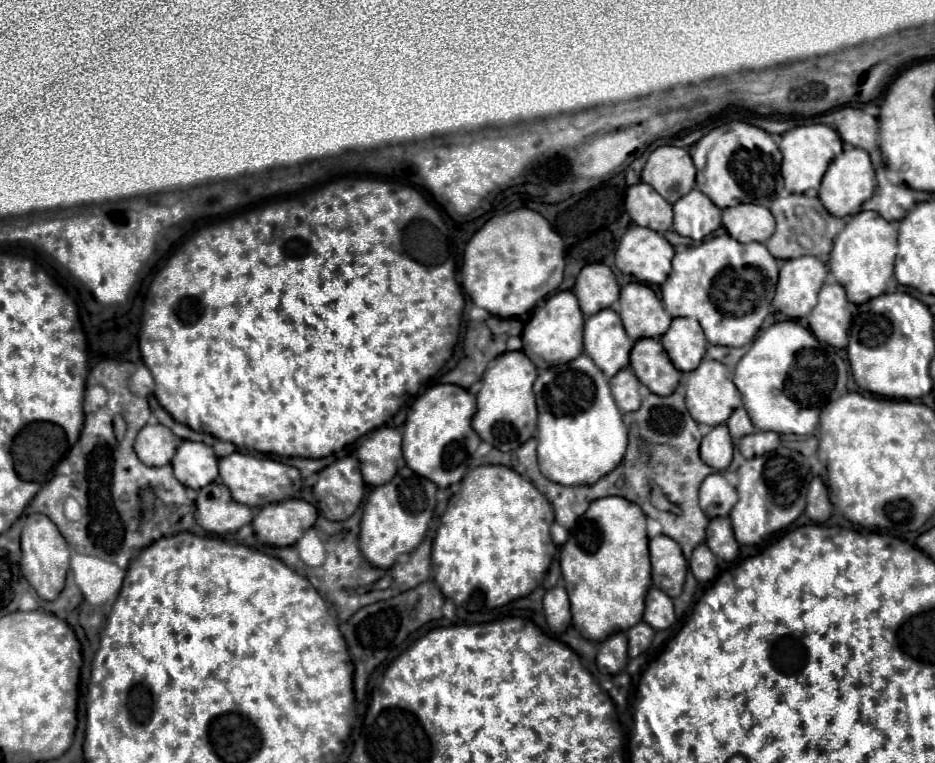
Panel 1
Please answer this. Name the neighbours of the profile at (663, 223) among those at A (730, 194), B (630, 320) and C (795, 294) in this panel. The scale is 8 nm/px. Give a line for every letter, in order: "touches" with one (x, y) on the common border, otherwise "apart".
A: apart
B: apart
C: apart

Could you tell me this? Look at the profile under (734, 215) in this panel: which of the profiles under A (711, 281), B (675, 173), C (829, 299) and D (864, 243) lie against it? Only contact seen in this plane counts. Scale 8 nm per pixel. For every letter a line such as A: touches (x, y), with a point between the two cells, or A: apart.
A: touches (741, 241)
B: apart
C: apart
D: apart

